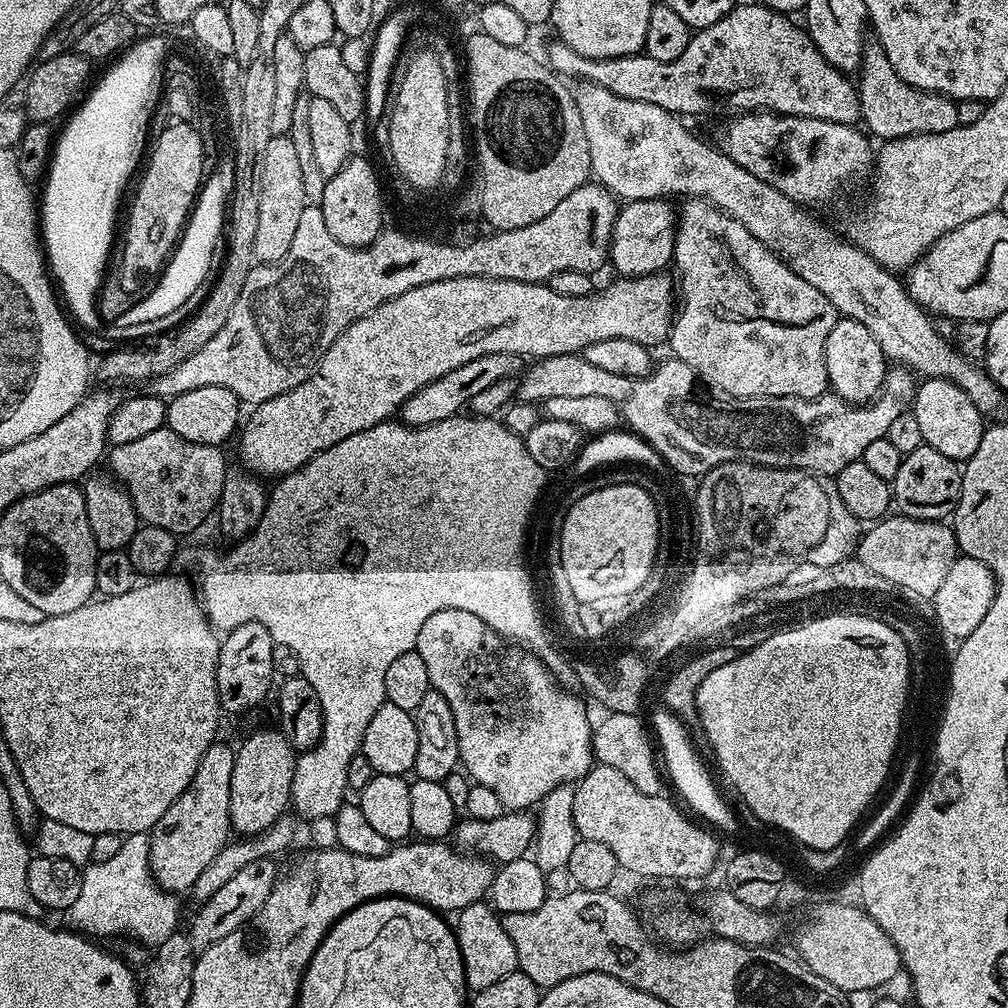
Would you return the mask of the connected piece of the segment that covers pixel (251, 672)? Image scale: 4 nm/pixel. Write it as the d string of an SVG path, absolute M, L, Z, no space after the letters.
M242 622L230 630L220 641L216 681L221 709L228 712L248 712L264 700L264 695L273 687L272 671L276 668L277 649L270 638L270 630L262 622Z

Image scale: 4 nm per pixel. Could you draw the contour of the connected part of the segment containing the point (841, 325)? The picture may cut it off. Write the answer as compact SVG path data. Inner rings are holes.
M837 319L830 338L826 338L824 353L828 386L835 395L841 396L847 404L867 404L879 396L890 364L882 354L882 346L874 342L874 334L870 334L862 322Z

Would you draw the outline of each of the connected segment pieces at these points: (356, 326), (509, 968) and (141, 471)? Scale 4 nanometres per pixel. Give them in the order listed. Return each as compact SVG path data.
M653 274L650 276L633 276L631 278L616 278L609 288L593 291L590 296L567 296L566 294L554 294L554 290L549 288L547 283L541 282L532 284L531 282L518 282L517 280L499 280L489 276L455 276L446 278L438 282L423 284L417 288L406 290L406 294L398 294L386 302L382 302L370 314L358 318L333 342L326 350L326 354L316 364L316 368L294 390L286 394L278 394L278 398L270 398L266 402L255 405L251 409L252 417L243 421L238 432L240 440L240 460L249 473L261 478L276 476L283 478L289 472L297 472L302 465L310 462L322 450L330 450L330 446L338 446L342 438L350 438L350 434L358 434L362 430L370 430L370 426L385 423L389 418L397 415L401 404L405 404L422 386L442 378L442 374L450 374L450 370L458 370L458 366L466 366L466 362L474 362L474 358L485 356L486 354L510 354L517 358L532 356L531 358L543 358L545 356L561 356L571 352L583 353L586 346L594 342L602 342L606 338L626 338L630 342L638 342L645 346L660 344L669 339L672 331L672 321L674 319L674 280L668 274Z
M481 902L459 909L454 919L456 941L464 967L464 982L473 993L486 990L486 986L494 986L494 982L506 978L506 974L517 971L514 942L510 942L510 934L506 934L504 921L491 903Z
M167 427L159 428L146 438L137 438L134 442L117 444L107 453L106 464L112 467L111 475L128 490L128 497L136 507L136 514L144 524L153 524L162 530L177 534L192 532L208 515L217 511L226 475L224 456L215 444L195 444L186 442L178 434L169 432Z

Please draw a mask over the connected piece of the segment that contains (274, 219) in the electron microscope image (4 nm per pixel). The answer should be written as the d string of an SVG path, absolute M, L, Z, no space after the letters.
M274 134L262 158L262 203L258 210L258 231L254 237L254 254L261 264L277 264L286 258L286 250L298 231L298 217L306 201L302 194L302 165L294 151L294 142L286 134Z

